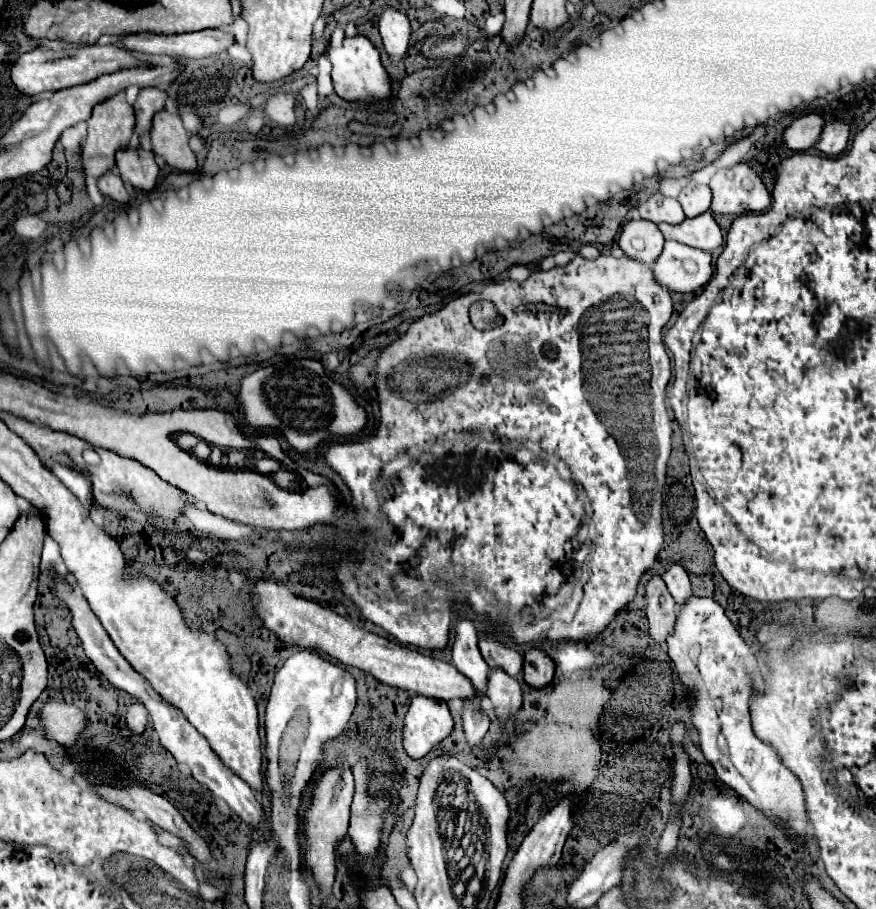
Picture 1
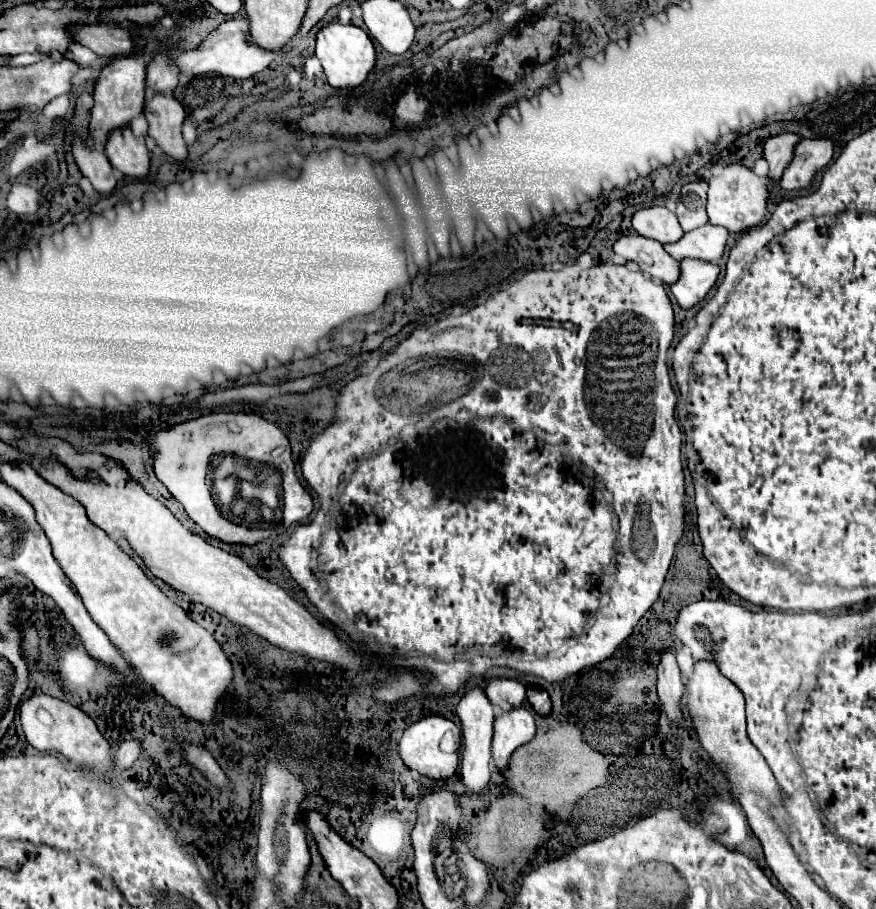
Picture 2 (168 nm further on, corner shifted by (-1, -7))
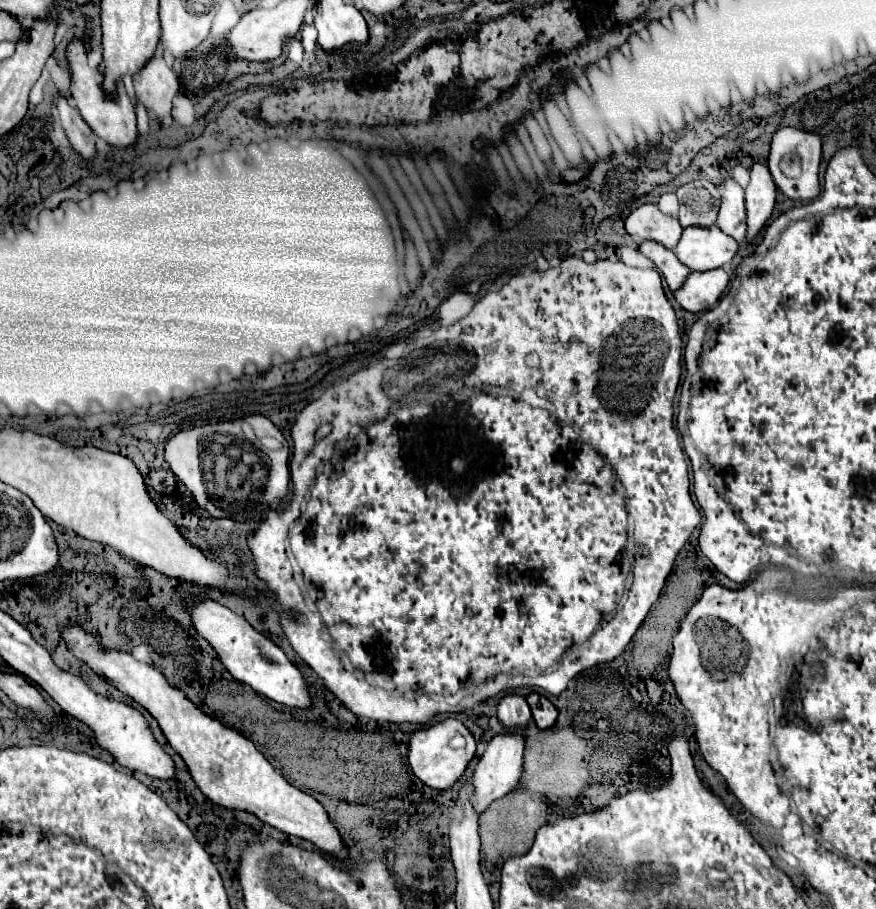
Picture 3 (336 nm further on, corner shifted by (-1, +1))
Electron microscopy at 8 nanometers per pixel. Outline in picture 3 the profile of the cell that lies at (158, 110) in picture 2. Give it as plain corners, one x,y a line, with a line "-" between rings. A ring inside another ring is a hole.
155,54
147,64
133,74
137,100
155,112
157,120
171,116
171,100
179,92
179,78
165,62
163,54

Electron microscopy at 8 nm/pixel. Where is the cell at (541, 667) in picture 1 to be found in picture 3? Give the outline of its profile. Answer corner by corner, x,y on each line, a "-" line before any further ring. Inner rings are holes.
529,694
527,696
527,704
533,712
533,720
537,724
537,728
545,730
545,728
551,728
557,720
557,710
555,706
541,694

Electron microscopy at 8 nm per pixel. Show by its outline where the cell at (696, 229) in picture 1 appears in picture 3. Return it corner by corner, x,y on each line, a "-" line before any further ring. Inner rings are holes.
689,226
683,230
683,236
675,248
675,256
687,268
707,272
731,262
737,250
739,244
731,236
725,236
717,226

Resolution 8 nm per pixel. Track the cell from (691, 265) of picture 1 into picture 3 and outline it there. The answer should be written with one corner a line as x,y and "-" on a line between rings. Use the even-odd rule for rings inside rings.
723,268
709,272
691,272
685,284
675,292
675,300
687,312
705,312
717,304
727,284
729,274

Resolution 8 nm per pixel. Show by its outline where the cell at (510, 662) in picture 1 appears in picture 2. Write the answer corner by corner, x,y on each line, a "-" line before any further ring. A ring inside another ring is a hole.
503,676
489,678
485,690
491,704
499,706
501,710
517,708
525,700
525,686
519,680
511,680
511,678
503,678

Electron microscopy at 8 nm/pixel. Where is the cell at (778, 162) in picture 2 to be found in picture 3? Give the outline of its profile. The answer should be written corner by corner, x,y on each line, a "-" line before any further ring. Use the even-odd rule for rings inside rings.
755,162
751,168
751,182
745,190
745,204
747,204
747,240
751,244
755,236
763,230
765,222
769,220
775,204
775,182
769,168
761,162

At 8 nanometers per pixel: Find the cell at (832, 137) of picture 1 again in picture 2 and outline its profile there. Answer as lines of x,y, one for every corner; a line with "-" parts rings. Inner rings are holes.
813,138
801,140
795,146
795,158
787,166
781,178
781,188
785,190
799,190
811,184
817,170
825,168
833,158
835,146
827,138

